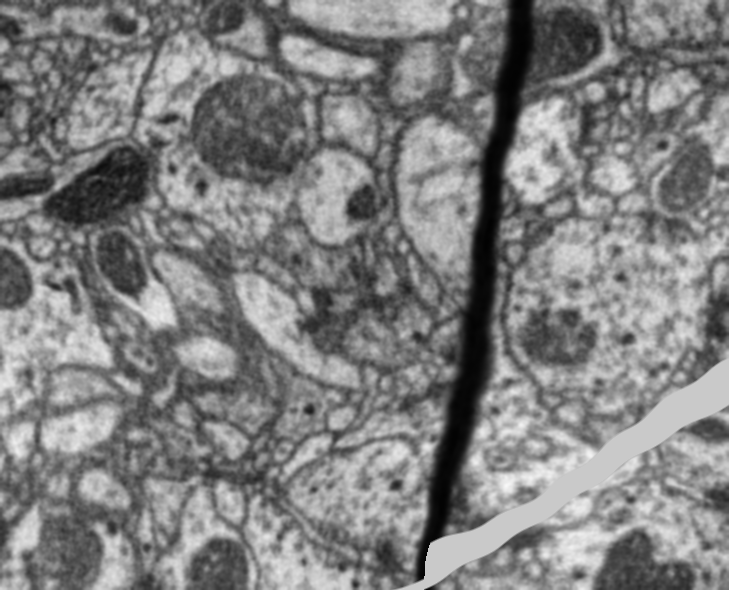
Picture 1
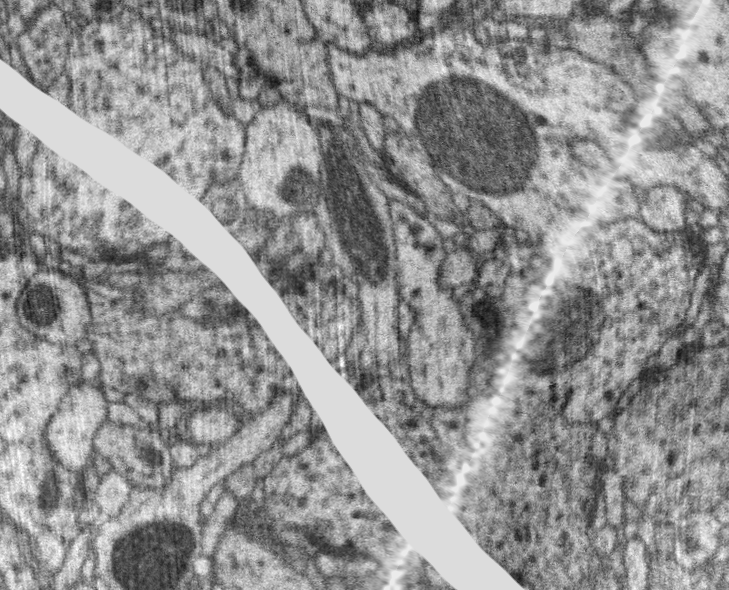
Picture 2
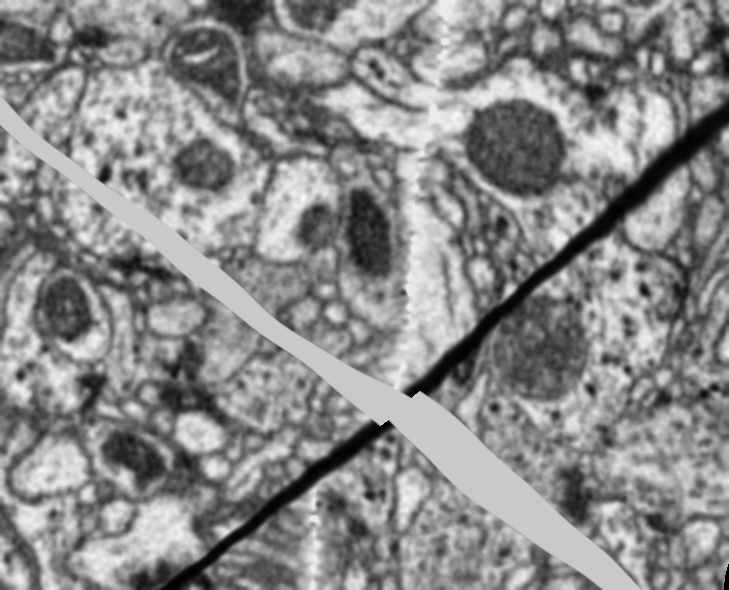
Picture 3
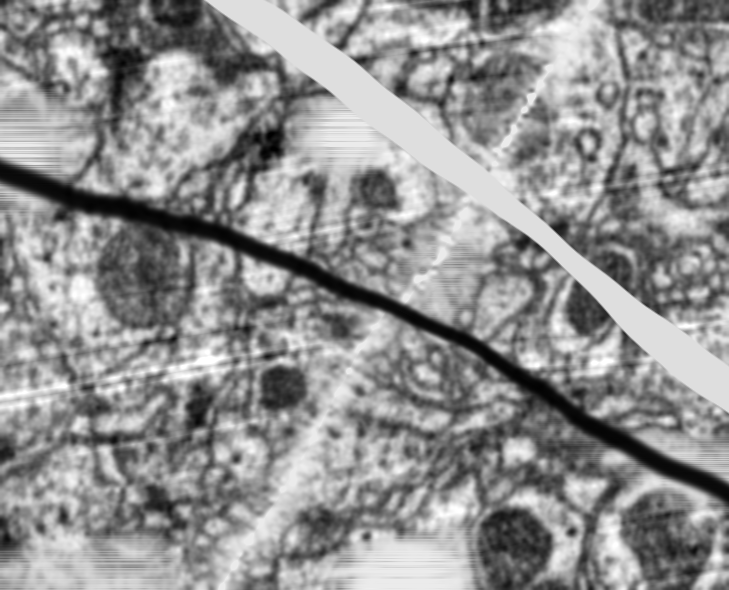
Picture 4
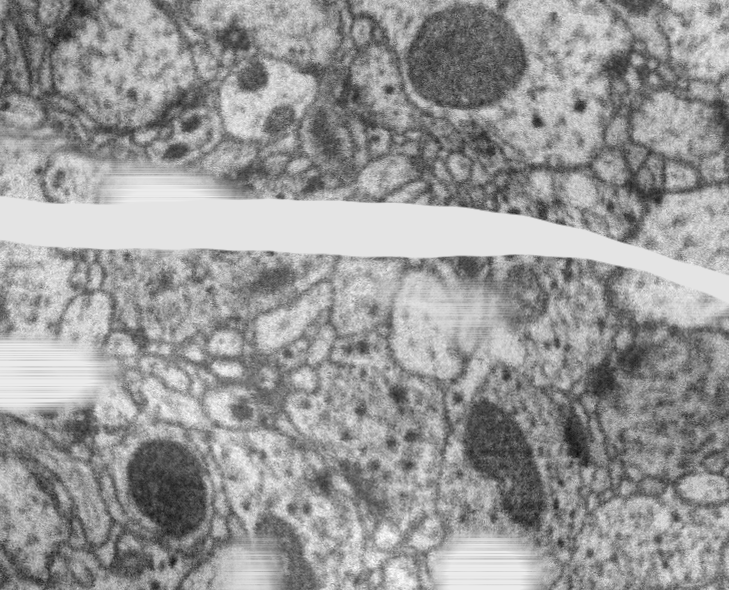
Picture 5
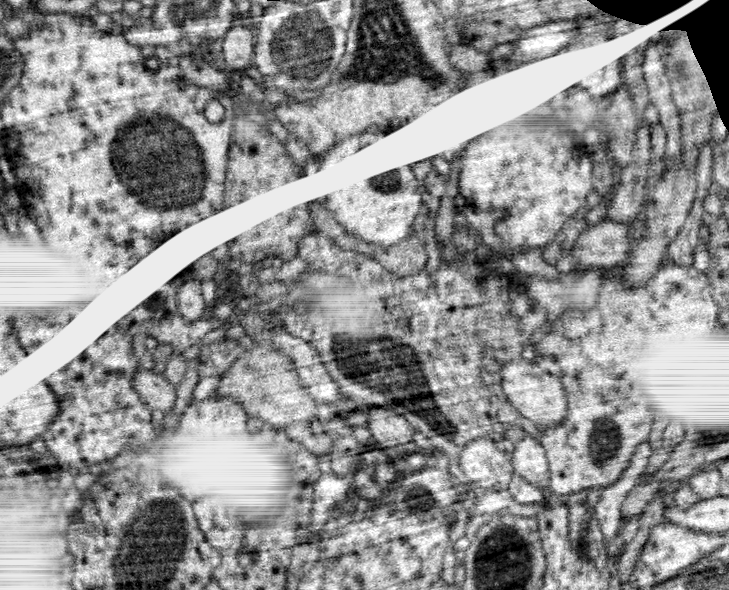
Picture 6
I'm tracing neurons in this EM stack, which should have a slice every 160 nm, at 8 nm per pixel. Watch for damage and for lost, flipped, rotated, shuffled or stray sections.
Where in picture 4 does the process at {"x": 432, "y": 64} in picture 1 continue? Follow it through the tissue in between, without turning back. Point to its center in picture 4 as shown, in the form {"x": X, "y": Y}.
{"x": 336, "y": 194}

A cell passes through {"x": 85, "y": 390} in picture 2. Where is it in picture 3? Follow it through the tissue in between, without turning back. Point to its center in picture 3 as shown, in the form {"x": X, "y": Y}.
{"x": 59, "y": 463}

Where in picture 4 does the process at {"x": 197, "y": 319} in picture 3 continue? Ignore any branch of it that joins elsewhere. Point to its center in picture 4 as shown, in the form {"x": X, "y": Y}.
{"x": 499, "y": 296}

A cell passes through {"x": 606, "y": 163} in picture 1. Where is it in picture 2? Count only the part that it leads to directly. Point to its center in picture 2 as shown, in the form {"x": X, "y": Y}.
{"x": 686, "y": 168}

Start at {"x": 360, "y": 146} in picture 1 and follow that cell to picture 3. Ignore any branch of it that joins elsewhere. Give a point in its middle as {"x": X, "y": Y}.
{"x": 267, "y": 127}

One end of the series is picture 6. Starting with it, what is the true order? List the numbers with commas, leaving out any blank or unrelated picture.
6, 5, 2, 3, 4, 1

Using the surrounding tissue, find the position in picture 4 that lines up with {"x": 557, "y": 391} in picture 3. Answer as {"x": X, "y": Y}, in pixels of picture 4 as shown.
{"x": 122, "y": 319}

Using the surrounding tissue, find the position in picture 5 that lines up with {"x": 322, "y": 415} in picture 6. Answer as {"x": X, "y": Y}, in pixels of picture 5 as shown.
{"x": 312, "y": 326}

